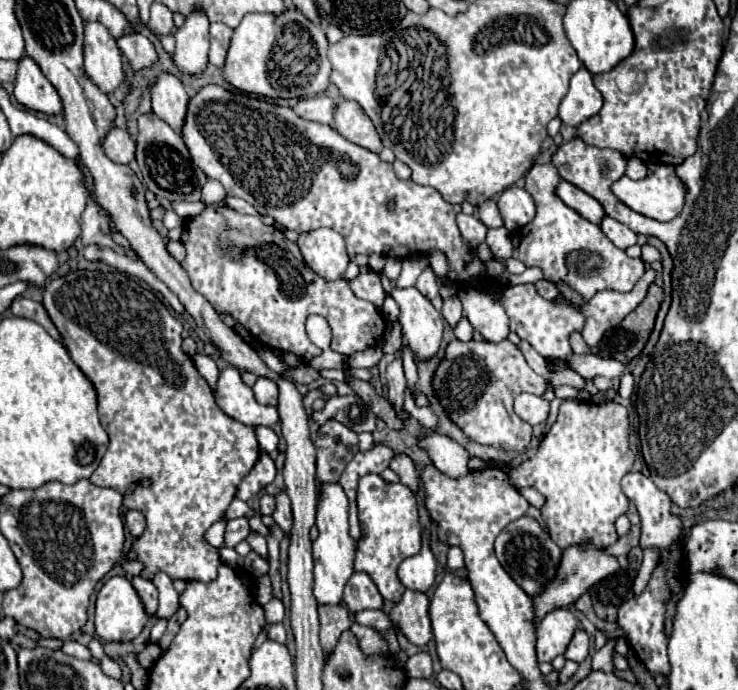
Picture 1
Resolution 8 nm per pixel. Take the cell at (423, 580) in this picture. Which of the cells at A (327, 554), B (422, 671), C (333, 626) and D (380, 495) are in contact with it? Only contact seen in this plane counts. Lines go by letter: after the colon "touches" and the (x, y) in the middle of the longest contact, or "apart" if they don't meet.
A: apart
B: apart
C: apart
D: touches (405, 559)

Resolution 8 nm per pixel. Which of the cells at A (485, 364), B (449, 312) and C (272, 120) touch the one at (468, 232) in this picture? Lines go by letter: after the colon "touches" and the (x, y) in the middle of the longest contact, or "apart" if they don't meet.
A: apart
B: apart
C: touches (462, 237)

